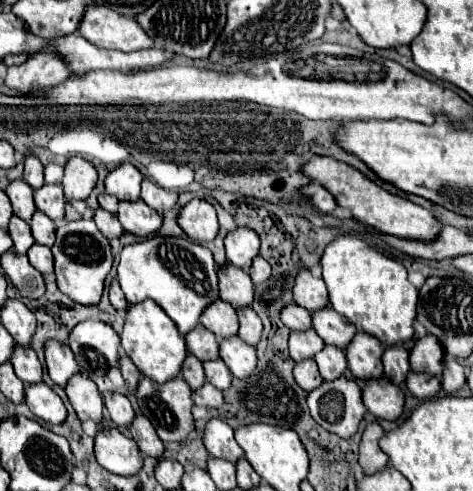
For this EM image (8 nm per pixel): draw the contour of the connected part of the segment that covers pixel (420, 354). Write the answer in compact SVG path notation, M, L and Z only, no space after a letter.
M425 335L411 349L411 369L417 373L429 373L435 377L443 375L443 347L437 337Z

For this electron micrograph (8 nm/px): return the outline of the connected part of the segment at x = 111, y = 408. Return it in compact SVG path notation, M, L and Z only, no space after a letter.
M103 393L105 407L109 411L109 417L117 427L129 427L135 419L135 411L129 403L129 399L121 393Z

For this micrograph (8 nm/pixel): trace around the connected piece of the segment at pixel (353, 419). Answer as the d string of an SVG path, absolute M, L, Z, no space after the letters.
M339 377L325 381L319 389L307 395L311 417L329 433L341 439L351 439L365 417L361 389L353 379Z

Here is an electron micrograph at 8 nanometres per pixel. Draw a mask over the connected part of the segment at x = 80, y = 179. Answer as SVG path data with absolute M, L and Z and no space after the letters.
M71 157L65 165L65 177L63 177L65 199L85 201L89 193L95 189L95 185L97 185L95 167L81 157Z

